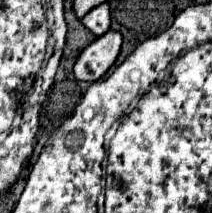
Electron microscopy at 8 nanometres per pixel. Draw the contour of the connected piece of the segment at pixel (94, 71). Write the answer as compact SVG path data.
M106 31L104 37L96 37L78 57L74 75L80 81L98 81L120 53L122 37L118 31Z

